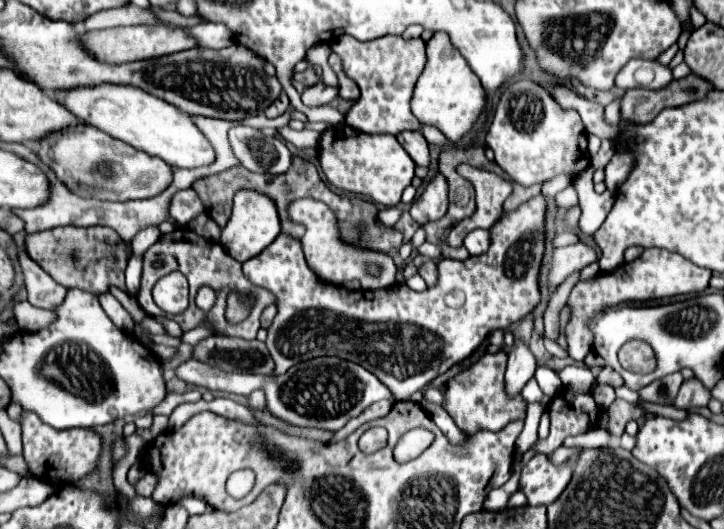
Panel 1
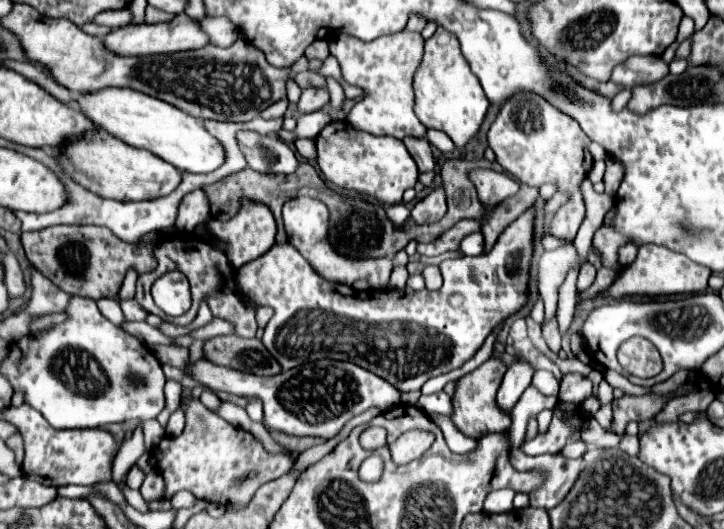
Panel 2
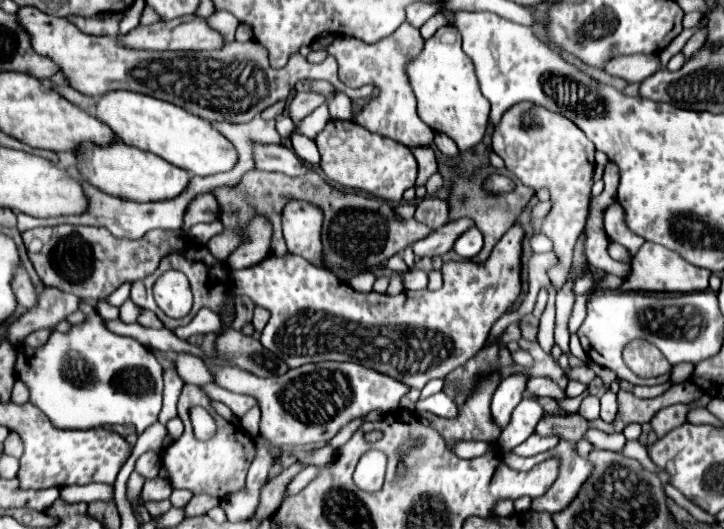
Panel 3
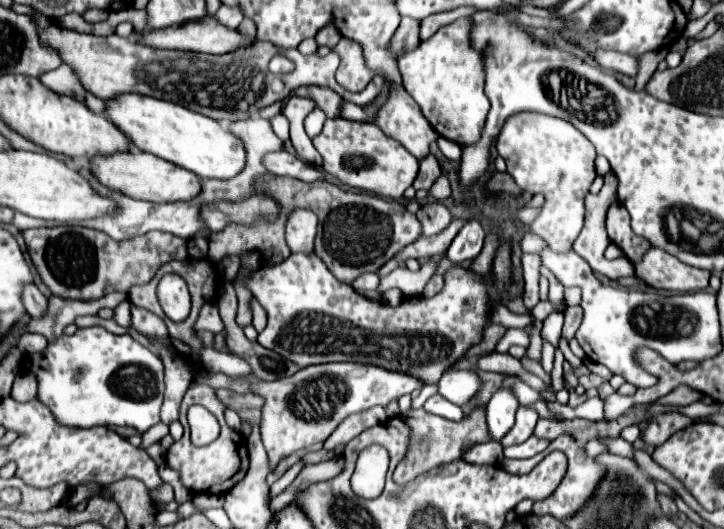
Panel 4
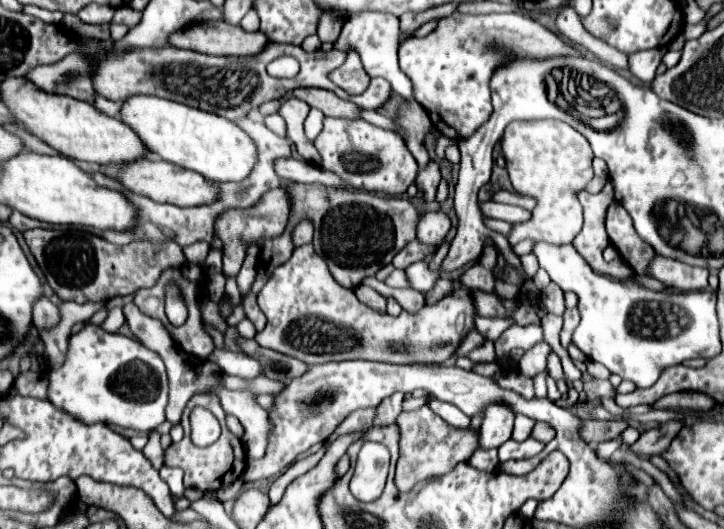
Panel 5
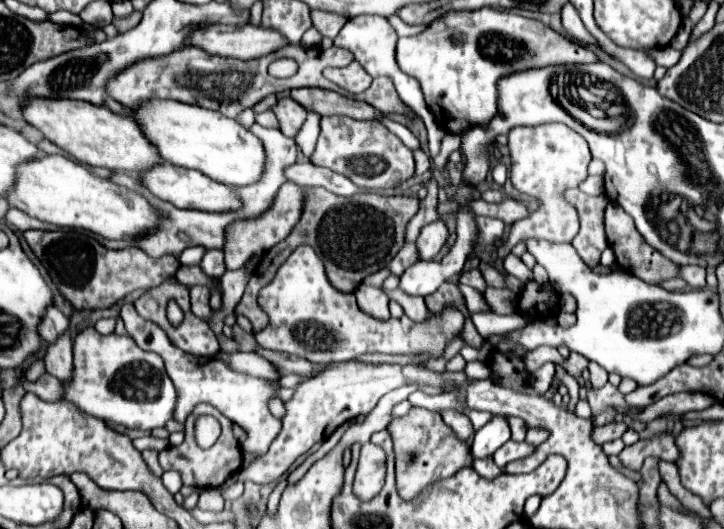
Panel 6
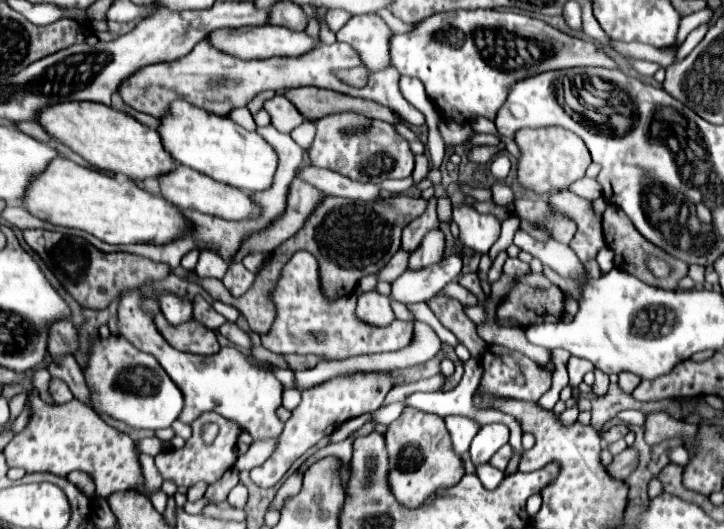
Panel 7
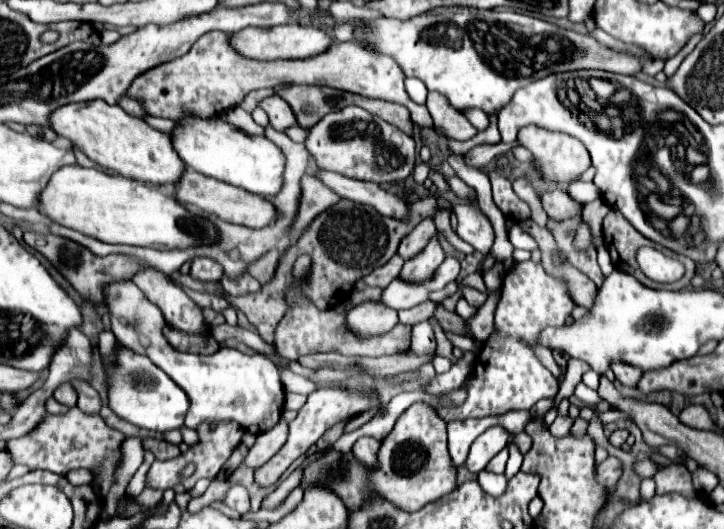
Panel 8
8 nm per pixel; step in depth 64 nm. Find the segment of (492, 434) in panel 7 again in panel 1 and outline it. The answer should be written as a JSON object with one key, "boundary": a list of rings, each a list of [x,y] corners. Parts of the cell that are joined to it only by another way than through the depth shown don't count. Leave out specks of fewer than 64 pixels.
{"boundary":[[[514,340],[514,346],[508,352],[508,370],[506,370],[506,392],[510,396],[520,394],[524,384],[534,376],[538,364],[530,346],[522,340]]]}

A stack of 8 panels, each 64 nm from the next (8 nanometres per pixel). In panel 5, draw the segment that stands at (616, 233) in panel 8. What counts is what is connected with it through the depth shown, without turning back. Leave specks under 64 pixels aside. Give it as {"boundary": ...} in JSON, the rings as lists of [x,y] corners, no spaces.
{"boundary":[[[612,202],[606,216],[606,232],[610,236],[612,246],[618,248],[624,262],[634,268],[636,274],[646,274],[646,268],[654,256],[654,250],[648,242],[644,242],[634,226],[630,214],[624,210],[622,204]]]}

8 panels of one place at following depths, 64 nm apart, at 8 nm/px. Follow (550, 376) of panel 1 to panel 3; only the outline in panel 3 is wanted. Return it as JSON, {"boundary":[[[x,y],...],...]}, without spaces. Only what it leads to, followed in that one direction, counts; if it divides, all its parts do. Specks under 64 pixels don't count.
{"boundary":[[[532,376],[528,380],[528,390],[534,392],[536,396],[548,396],[548,398],[555,400],[565,398],[562,388],[548,376]]]}

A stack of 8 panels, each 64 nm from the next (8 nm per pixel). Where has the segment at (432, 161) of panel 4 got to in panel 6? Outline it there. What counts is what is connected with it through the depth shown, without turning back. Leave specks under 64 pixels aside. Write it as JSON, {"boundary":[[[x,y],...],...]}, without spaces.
{"boundary":[[[434,178],[426,180],[424,182],[424,188],[426,188],[426,198],[420,200],[420,210],[418,214],[408,222],[408,228],[406,228],[406,242],[416,242],[416,236],[420,234],[420,228],[432,220],[438,218],[438,212],[436,212],[436,204],[438,204],[438,182]]]}

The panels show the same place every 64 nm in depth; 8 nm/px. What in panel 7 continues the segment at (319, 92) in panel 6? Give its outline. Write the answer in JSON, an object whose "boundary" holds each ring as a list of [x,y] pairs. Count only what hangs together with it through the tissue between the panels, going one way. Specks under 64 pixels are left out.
{"boundary":[[[294,88],[294,90],[286,90],[284,96],[302,112],[304,118],[310,120],[320,120],[328,114],[338,114],[338,112],[360,112],[366,118],[378,118],[390,124],[398,122],[398,116],[394,112],[388,112],[388,108],[380,108],[380,104],[374,104],[372,100],[352,98],[332,90]]]}

